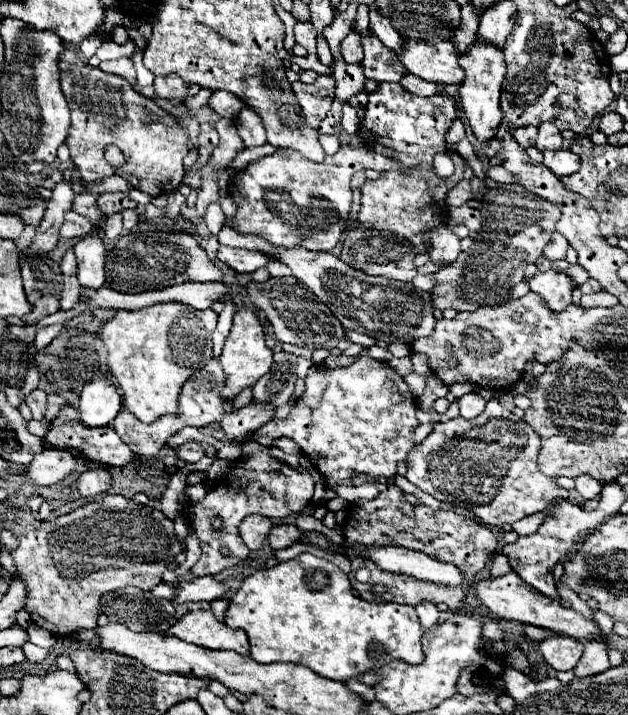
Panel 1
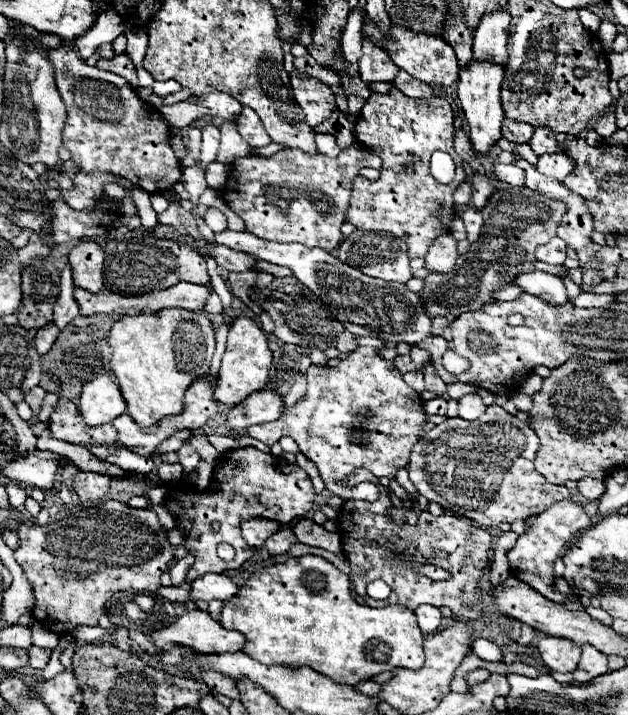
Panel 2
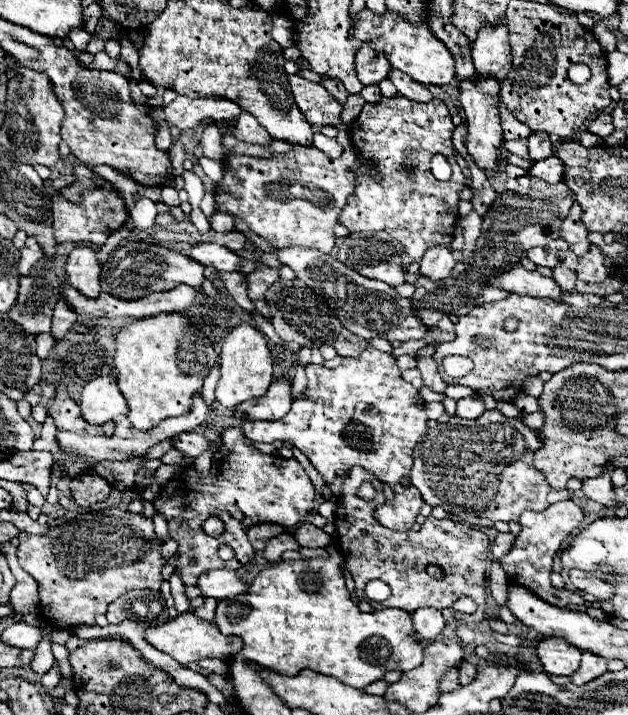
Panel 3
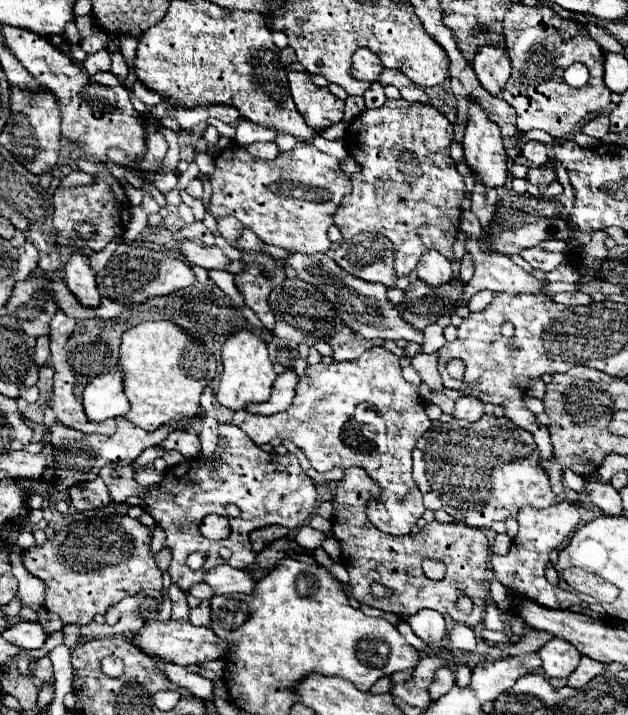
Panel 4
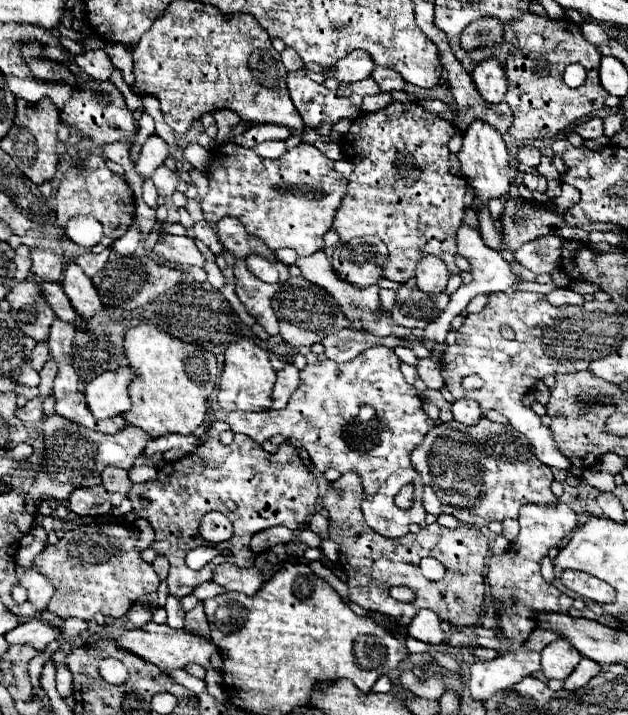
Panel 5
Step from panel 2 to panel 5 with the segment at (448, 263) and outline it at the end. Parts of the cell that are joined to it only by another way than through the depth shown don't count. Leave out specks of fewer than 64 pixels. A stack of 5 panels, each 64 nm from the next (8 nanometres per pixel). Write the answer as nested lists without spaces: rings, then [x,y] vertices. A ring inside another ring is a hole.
[[[428,256],[420,260],[416,268],[416,286],[426,294],[444,292],[448,284],[448,268],[436,256]]]

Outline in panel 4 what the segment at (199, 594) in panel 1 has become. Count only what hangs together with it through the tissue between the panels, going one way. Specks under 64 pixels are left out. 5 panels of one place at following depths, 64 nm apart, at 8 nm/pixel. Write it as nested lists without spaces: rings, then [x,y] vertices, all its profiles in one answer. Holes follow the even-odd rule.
[[[228,564],[216,566],[212,568],[206,578],[206,584],[210,584],[214,588],[216,594],[234,594],[234,592],[242,592],[242,594],[252,594],[254,592],[254,578],[244,572],[244,570],[236,570]]]

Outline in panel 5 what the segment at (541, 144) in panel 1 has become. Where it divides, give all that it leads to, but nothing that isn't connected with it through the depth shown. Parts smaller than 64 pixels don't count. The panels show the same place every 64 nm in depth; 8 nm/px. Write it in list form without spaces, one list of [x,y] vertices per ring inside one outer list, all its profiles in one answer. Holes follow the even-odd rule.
[[[522,146],[522,148],[518,150],[518,162],[520,162],[520,164],[526,164],[526,166],[530,166],[530,168],[536,168],[536,166],[540,164],[540,158],[542,158],[542,154],[540,154],[540,150],[534,148],[534,146]]]

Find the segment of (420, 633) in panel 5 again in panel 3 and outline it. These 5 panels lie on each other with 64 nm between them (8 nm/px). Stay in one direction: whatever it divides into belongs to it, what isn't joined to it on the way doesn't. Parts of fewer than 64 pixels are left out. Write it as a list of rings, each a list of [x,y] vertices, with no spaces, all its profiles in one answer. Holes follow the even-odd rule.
[[[420,608],[412,614],[412,622],[414,622],[414,630],[420,638],[424,640],[436,640],[442,630],[444,630],[444,616],[440,610],[436,608]]]

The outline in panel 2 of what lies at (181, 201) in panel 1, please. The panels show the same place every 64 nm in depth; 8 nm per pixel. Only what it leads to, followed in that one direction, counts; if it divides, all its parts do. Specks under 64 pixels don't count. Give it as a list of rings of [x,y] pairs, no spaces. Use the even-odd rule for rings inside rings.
[[[175,194],[174,202],[169,204],[169,207],[161,214],[158,215],[158,221],[164,225],[170,225],[175,227],[181,234],[186,235],[187,231],[181,225],[179,214],[178,214],[178,206],[180,204],[180,200],[178,195]]]

